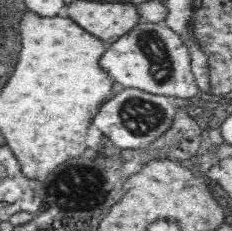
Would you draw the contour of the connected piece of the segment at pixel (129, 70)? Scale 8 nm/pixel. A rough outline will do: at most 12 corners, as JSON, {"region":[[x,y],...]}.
{"region":[[141,20],[100,58],[120,86],[202,94],[170,27]]}

